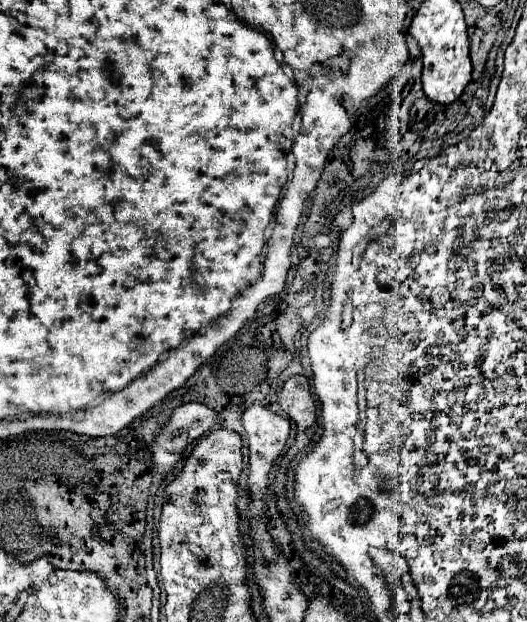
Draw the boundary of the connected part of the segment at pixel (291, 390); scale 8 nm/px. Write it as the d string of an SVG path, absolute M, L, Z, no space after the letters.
M294 375L284 383L280 391L280 407L296 423L298 431L306 431L316 425L316 405L304 375Z

